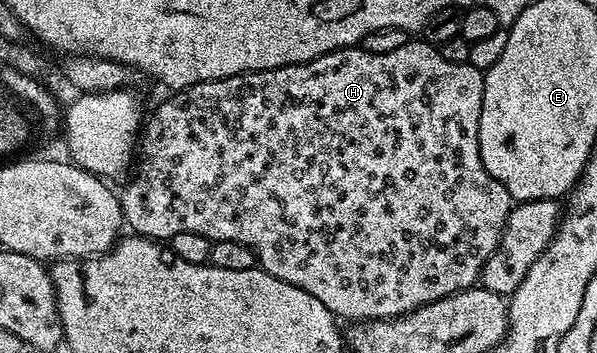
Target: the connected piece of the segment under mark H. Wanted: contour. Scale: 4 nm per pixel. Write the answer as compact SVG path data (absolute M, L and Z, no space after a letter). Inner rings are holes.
M412 38L409 44L400 44L397 48L392 48L389 52L367 52L364 46L353 46L350 48L339 48L333 52L322 54L310 62L301 64L291 64L281 68L271 68L261 72L243 72L230 78L221 80L204 80L201 84L191 84L189 88L181 88L165 104L160 104L156 108L156 113L152 117L147 117L142 128L142 135L138 140L138 163L135 165L136 177L125 186L124 192L119 193L120 205L124 211L124 223L137 236L146 236L150 240L157 242L171 241L174 234L202 234L206 239L213 242L225 240L235 244L244 244L251 248L256 254L259 267L264 271L274 274L274 278L282 278L282 282L290 282L290 286L298 286L298 290L306 290L306 294L314 294L326 310L330 310L333 316L341 321L347 322L371 322L374 320L391 320L394 316L405 316L407 312L418 310L435 300L441 300L447 296L452 296L455 292L461 292L473 287L479 281L482 270L494 254L496 247L500 245L500 239L504 236L504 227L508 221L508 216L513 210L514 201L506 186L502 182L493 180L491 174L482 166L482 158L478 150L478 118L482 118L482 86L484 85L484 72L474 65L455 64L446 58L442 58L439 47L429 44L423 38Z

